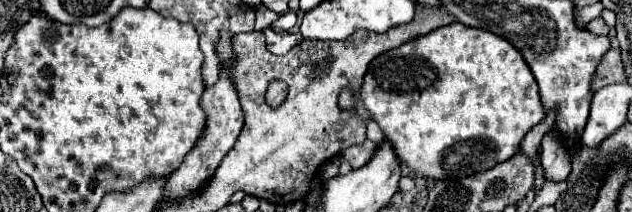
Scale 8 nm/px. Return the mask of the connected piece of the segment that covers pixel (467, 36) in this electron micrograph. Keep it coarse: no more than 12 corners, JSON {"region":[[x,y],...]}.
{"region":[[451,23],[379,55],[361,101],[425,179],[519,153],[523,55]]}

